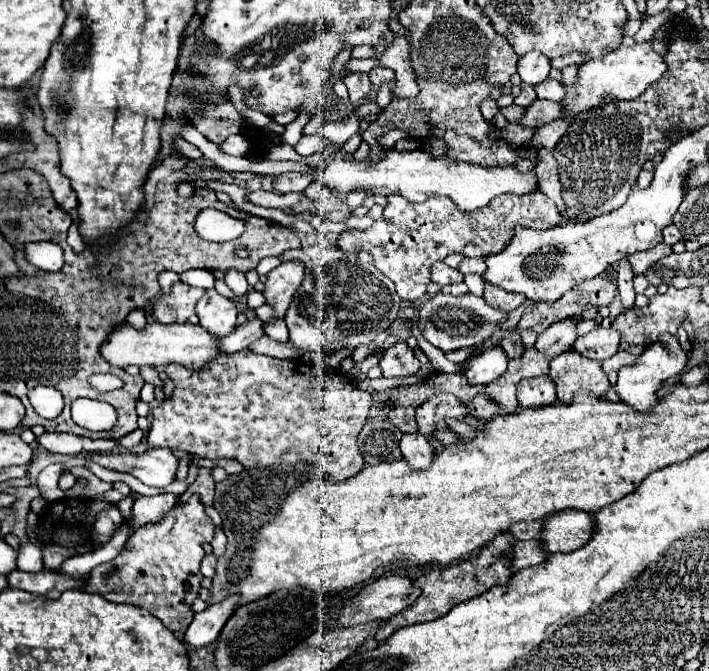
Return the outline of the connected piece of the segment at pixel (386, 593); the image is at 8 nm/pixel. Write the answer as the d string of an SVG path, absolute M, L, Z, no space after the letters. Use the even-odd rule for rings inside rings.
M388 570L372 584L366 584L358 596L354 596L352 604L342 610L338 622L342 626L352 626L388 620L390 616L408 608L416 596L418 592L410 576Z

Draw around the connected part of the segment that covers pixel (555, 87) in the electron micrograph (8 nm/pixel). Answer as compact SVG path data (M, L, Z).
M546 78L542 84L536 86L536 94L538 98L546 98L546 100L554 100L554 102L560 102L566 94L562 82L558 80L552 80L552 78Z

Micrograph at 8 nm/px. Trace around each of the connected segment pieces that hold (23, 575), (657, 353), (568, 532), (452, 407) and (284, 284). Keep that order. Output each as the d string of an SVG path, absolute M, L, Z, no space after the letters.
M14 570L10 576L8 576L8 588L18 588L18 590L26 590L30 594L38 594L38 596L46 596L46 598L60 598L60 594L64 590L72 590L72 588L82 588L84 582L80 580L72 580L72 578L66 578L62 576L60 572L46 572L46 570L40 570L36 574L30 574L30 572L20 572L20 570Z
M662 334L662 338L658 338L658 342L654 342L654 346L646 348L644 354L632 366L622 366L622 370L618 372L618 382L616 382L614 390L618 392L620 402L624 402L626 406L630 406L638 412L652 410L658 404L658 390L664 386L664 382L670 376L682 374L686 362L688 362L688 356L686 356L686 350L680 346L678 336Z
M562 510L544 522L542 540L550 554L572 552L590 542L596 530L592 512L582 510Z
M436 394L430 400L426 400L422 406L416 408L418 430L420 434L428 438L434 436L434 428L438 422L448 420L448 418L464 420L468 416L470 416L470 410L466 410L466 404L454 398L452 394Z
M300 260L284 262L268 274L268 280L264 284L266 286L264 296L266 302L276 308L278 316L286 314L290 300L294 292L300 288L302 280L304 280L304 264Z

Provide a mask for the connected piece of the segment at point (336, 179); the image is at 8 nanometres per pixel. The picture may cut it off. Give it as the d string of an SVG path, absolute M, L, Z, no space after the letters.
M394 148L386 150L386 156L378 162L372 164L370 160L356 162L350 158L336 158L332 160L326 168L316 170L314 174L302 174L302 172L286 172L274 178L274 188L278 192L304 192L306 186L312 180L320 180L330 188L336 188L338 192L352 192L356 188L368 190L372 194L400 194L408 198L410 202L426 202L428 198L436 196L448 196L452 198L460 210L472 212L478 208L484 208L494 196L500 194L528 194L536 190L536 174L520 174L514 166L506 168L482 168L482 166L472 166L466 162L452 162L450 158L430 158L428 152L414 150L414 152L396 152Z

